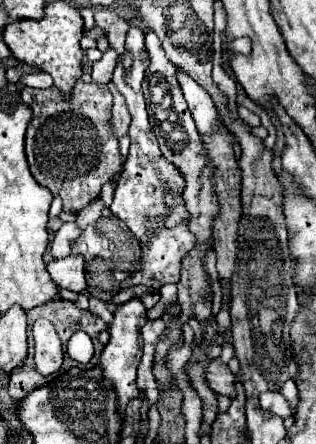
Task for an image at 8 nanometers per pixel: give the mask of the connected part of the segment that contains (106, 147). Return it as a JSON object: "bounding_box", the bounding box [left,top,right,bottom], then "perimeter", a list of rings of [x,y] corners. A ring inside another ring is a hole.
{"bounding_box":[22,82,124,214],"perimeter":[[[82,82],[74,84],[70,98],[64,98],[62,92],[52,86],[48,90],[38,88],[22,88],[22,100],[32,108],[32,120],[26,132],[26,158],[32,176],[40,186],[48,188],[54,196],[60,196],[64,202],[64,212],[76,214],[86,204],[100,196],[100,190],[106,182],[114,180],[124,166],[118,140],[114,140],[114,128],[110,128],[110,112],[112,112],[112,94],[106,84]]]}

